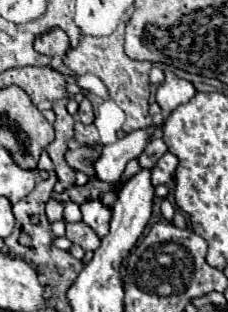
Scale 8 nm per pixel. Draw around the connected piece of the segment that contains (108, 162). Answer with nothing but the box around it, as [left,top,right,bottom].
[94,126,154,182]

